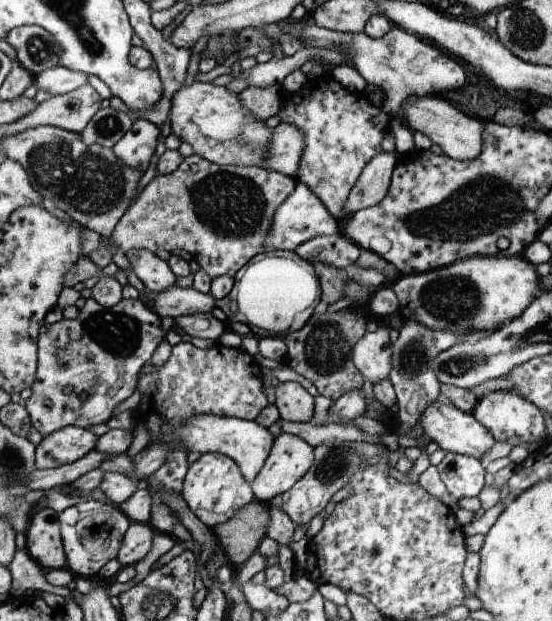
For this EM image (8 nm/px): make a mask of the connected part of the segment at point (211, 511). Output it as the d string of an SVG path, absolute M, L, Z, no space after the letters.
M202 453L202 456L189 466L181 497L200 522L213 529L228 522L238 510L256 500L252 489L233 459L220 453Z

